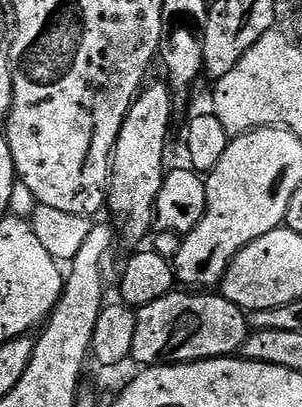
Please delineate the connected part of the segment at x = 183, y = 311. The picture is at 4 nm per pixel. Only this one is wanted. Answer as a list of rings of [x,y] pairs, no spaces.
[[[175,289],[170,294],[160,297],[160,301],[152,301],[152,305],[137,308],[136,314],[138,316],[138,320],[136,321],[136,337],[132,340],[130,359],[133,362],[142,363],[138,365],[141,365],[143,368],[161,367],[168,363],[196,363],[200,359],[225,359],[233,356],[235,353],[241,352],[244,341],[250,336],[251,332],[247,312],[243,311],[242,308],[232,301],[225,299],[221,293],[195,293],[190,289]]]

